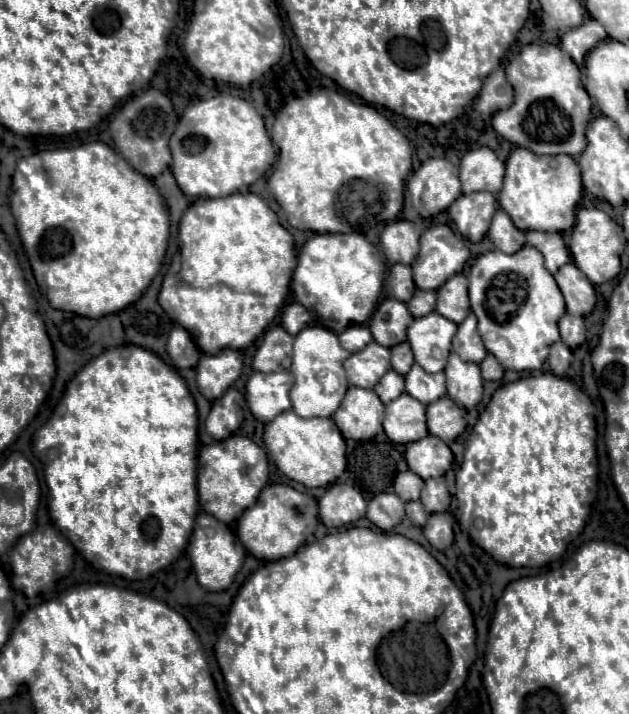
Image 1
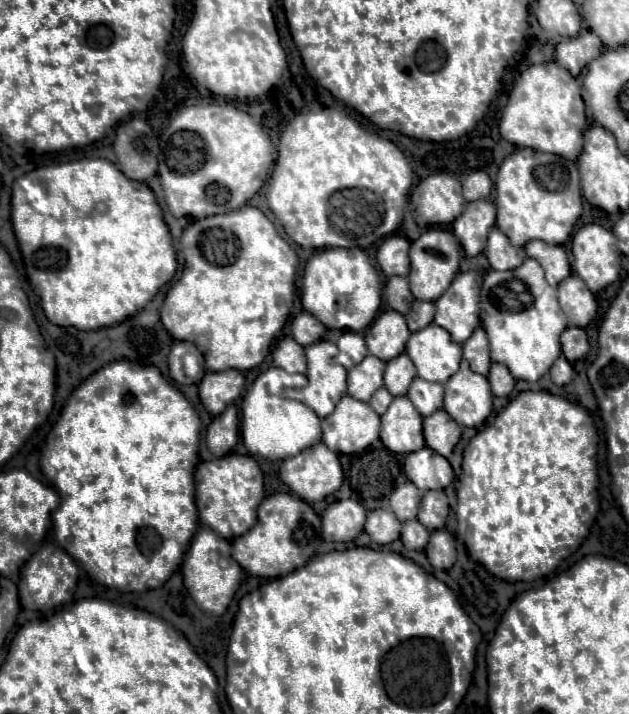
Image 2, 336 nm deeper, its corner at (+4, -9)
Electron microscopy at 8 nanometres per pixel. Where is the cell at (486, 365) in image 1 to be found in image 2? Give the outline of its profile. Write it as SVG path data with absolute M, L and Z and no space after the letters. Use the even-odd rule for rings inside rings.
M493 363L491 365L491 373L487 375L487 379L491 383L493 395L497 395L497 397L507 397L515 387L515 377L501 363Z

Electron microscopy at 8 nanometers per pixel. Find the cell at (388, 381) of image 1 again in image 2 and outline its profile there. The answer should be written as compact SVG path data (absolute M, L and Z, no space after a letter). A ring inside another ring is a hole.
M381 387L381 389L371 397L369 405L371 405L379 415L383 415L383 413L385 413L385 409L391 405L391 401L393 401L393 395L391 395L385 387Z

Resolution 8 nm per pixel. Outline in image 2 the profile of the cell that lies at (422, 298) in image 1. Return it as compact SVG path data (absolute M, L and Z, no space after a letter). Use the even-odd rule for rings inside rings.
M413 301L411 311L405 315L409 329L419 331L419 329L427 327L429 323L433 323L433 313L435 313L433 303L429 303L429 301Z

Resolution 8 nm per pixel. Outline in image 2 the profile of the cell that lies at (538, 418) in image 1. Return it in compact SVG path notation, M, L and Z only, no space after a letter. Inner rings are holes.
M547 391L519 393L517 399L467 445L461 471L445 490L451 496L446 530L448 523L459 523L453 533L463 540L469 557L485 565L485 569L499 579L535 581L549 575L591 534L600 509L597 436L600 441L602 435L597 433L592 417L581 405Z

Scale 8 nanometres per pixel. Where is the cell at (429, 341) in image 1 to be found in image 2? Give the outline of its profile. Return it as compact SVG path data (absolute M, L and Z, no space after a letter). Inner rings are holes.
M431 323L425 329L411 333L407 355L415 363L421 379L445 383L459 369L461 345L451 341L445 329Z

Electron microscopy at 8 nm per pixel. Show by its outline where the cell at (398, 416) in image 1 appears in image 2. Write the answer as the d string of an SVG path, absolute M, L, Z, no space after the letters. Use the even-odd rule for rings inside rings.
M395 397L387 413L381 415L381 441L391 453L413 453L425 447L425 439L421 431L421 415L415 411L413 403L407 397Z

